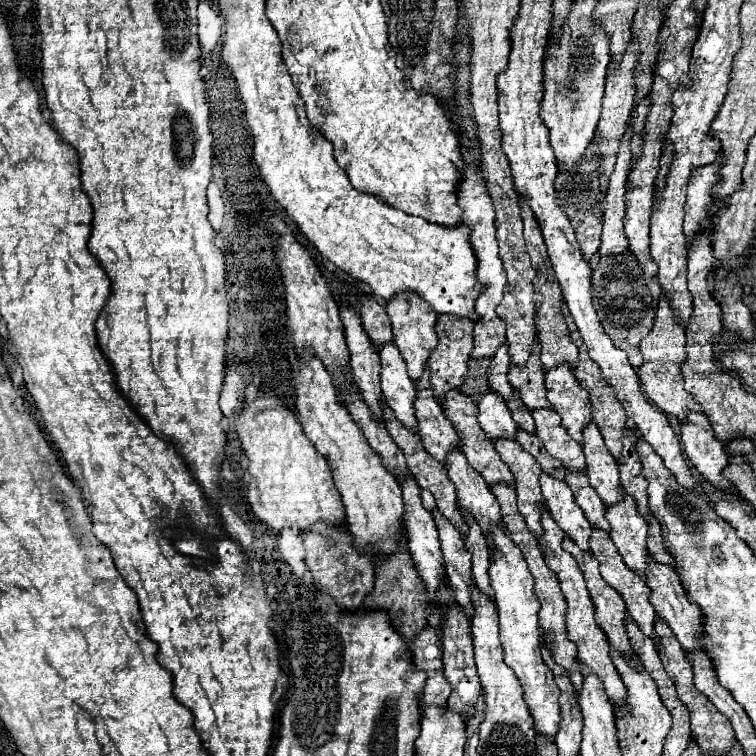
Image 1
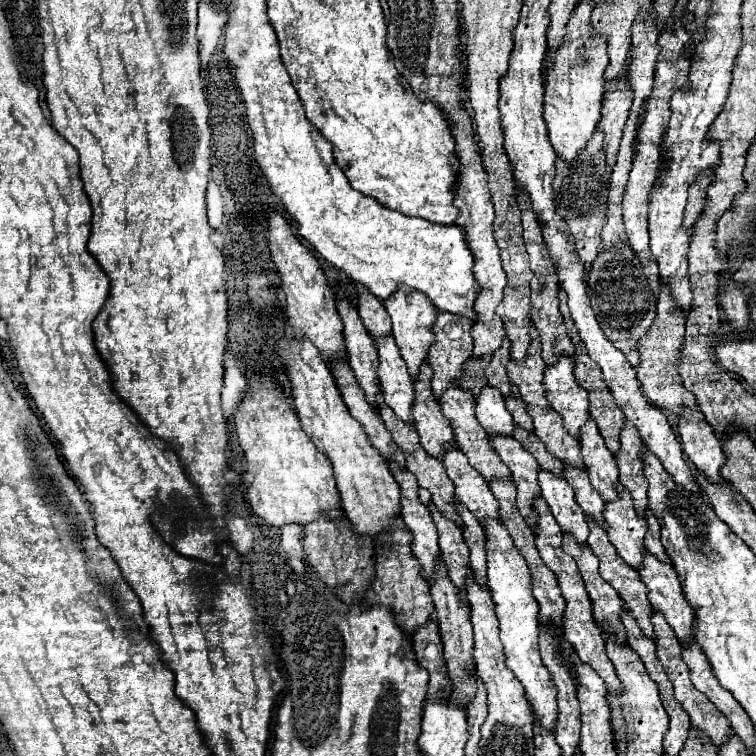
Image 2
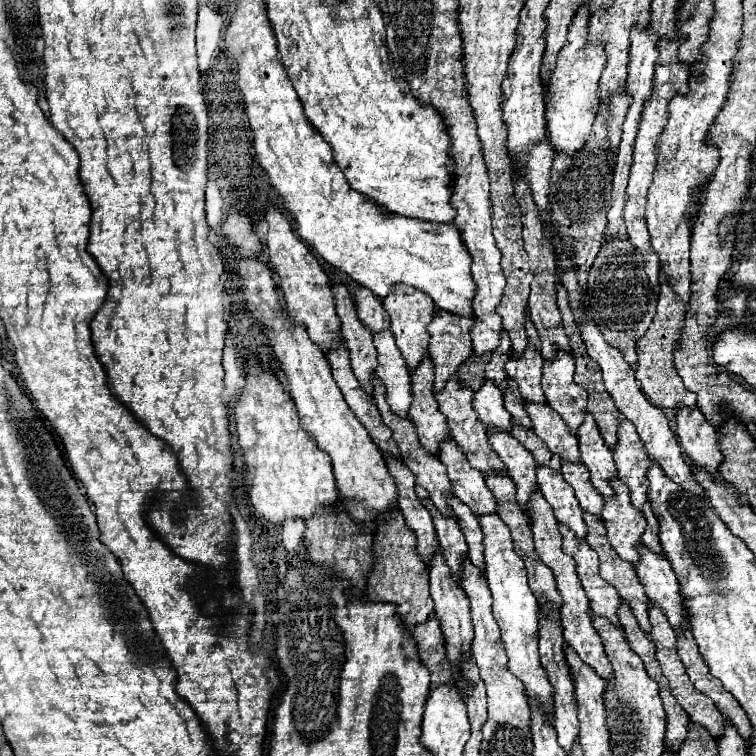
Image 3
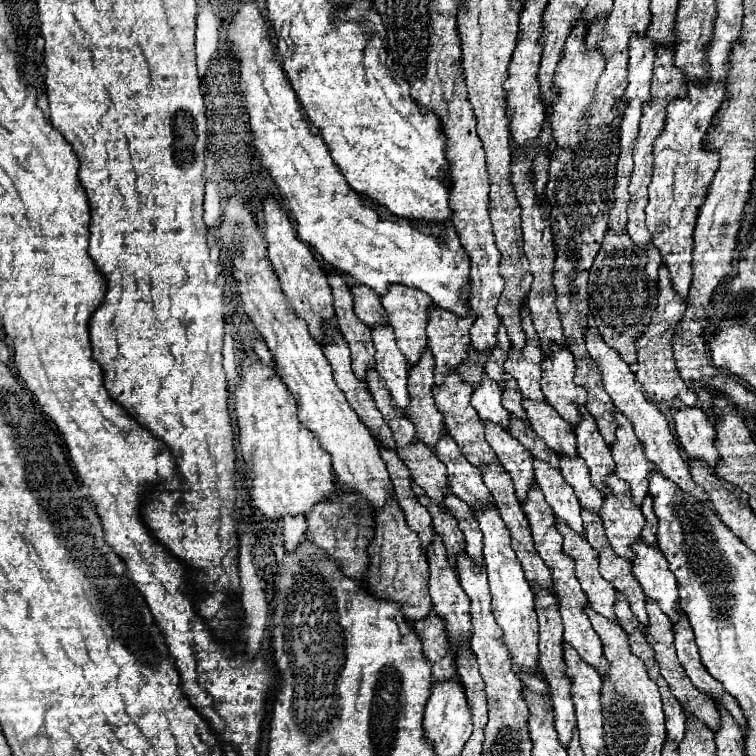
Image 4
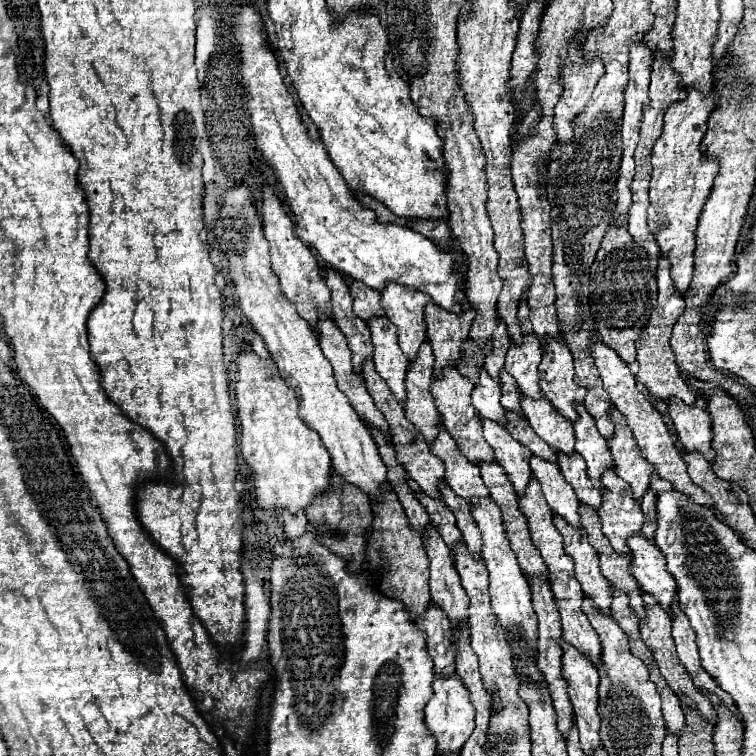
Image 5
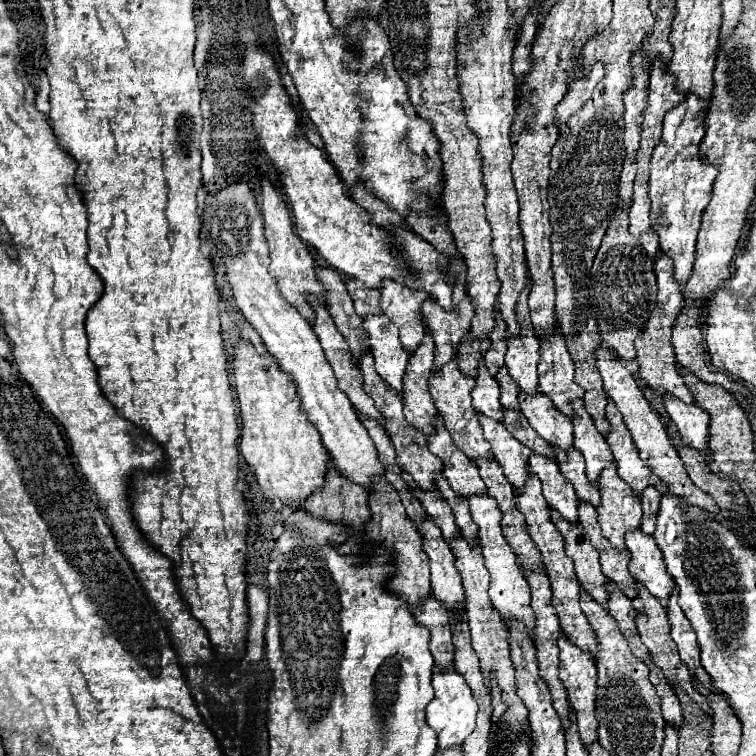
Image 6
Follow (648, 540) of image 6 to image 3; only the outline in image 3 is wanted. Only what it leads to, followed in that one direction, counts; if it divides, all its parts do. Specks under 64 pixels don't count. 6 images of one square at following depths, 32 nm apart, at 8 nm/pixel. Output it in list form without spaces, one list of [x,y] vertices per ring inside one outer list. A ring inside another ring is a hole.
[[[640,546],[640,564],[636,566],[636,574],[640,582],[646,588],[646,596],[650,602],[656,602],[660,610],[666,614],[670,626],[680,634],[682,624],[686,624],[690,618],[688,608],[684,606],[678,578],[674,576],[672,566],[666,558],[656,556],[654,552],[648,552],[648,548]]]

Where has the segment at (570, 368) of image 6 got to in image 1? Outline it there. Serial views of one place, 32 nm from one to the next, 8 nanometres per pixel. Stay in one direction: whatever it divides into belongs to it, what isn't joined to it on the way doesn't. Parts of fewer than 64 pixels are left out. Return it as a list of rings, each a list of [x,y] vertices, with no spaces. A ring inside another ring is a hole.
[[[570,366],[550,368],[546,372],[546,390],[546,398],[560,414],[562,426],[578,444],[584,444],[582,430],[592,422],[592,404],[590,394],[572,376]]]

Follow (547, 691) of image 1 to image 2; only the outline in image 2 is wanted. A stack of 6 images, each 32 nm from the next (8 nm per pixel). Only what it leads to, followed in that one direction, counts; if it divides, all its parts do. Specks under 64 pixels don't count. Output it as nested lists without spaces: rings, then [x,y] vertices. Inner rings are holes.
[[[484,520],[486,530],[486,548],[488,548],[488,586],[494,600],[494,610],[500,622],[500,640],[506,652],[506,666],[516,674],[526,690],[526,700],[536,716],[538,726],[548,732],[554,732],[558,720],[558,702],[556,686],[548,668],[542,664],[538,650],[538,602],[532,594],[532,576],[526,568],[526,560],[516,550],[506,526],[500,520]]]

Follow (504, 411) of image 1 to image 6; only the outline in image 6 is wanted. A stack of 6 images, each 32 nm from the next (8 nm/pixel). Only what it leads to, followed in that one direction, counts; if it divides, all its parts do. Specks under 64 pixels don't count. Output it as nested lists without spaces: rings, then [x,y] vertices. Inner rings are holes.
[[[482,360],[478,368],[476,386],[472,388],[472,406],[476,408],[476,412],[484,416],[504,422],[504,410],[498,398],[500,398],[500,386],[492,376],[488,376],[488,370],[484,368],[484,360]]]

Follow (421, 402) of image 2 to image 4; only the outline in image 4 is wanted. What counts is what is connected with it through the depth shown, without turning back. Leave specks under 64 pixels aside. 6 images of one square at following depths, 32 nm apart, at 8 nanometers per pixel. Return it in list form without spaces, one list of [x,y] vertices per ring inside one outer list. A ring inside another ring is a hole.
[[[426,348],[420,362],[410,368],[408,390],[412,400],[408,404],[406,416],[416,426],[418,438],[430,450],[434,450],[438,440],[446,434],[444,418],[436,408],[434,396],[432,396],[432,386],[434,386],[434,364],[432,364],[432,354]]]

